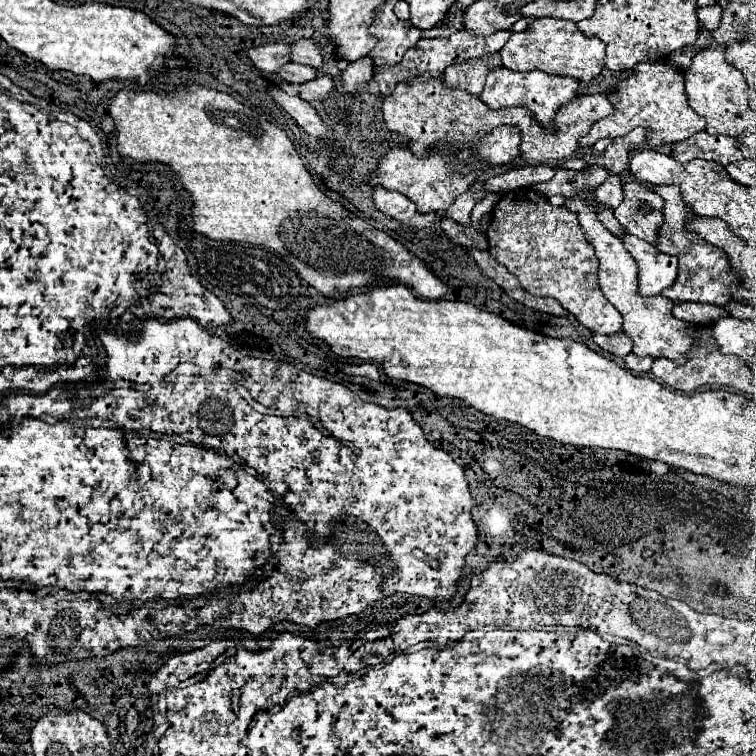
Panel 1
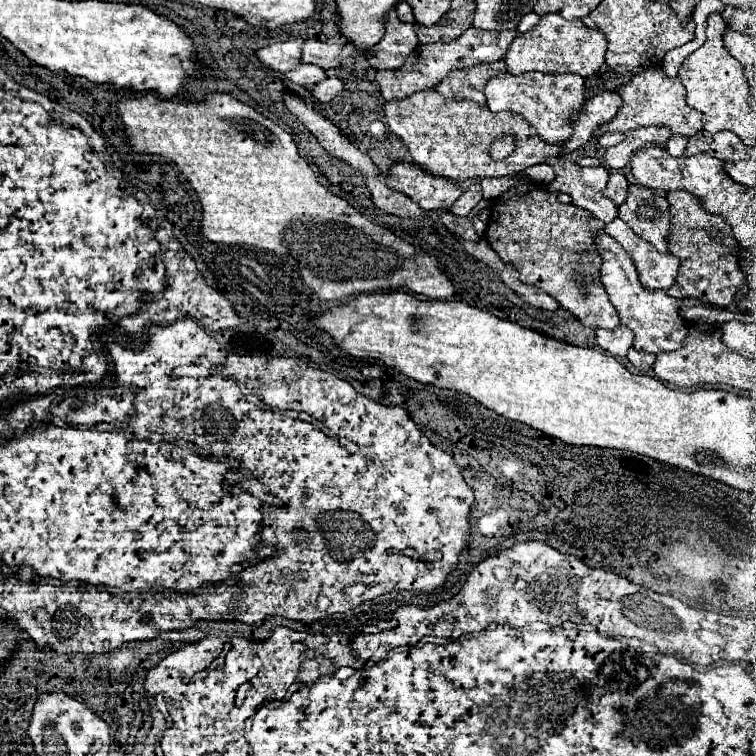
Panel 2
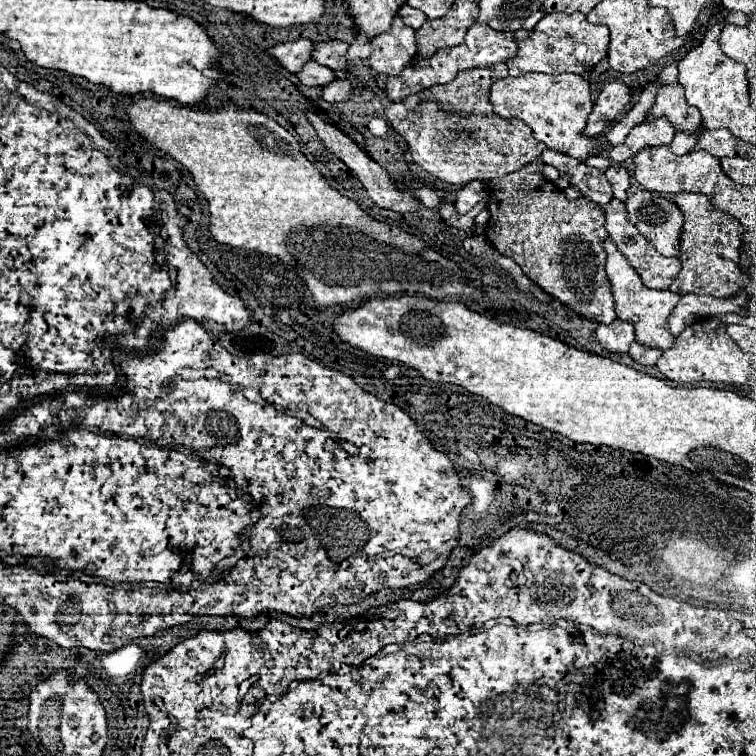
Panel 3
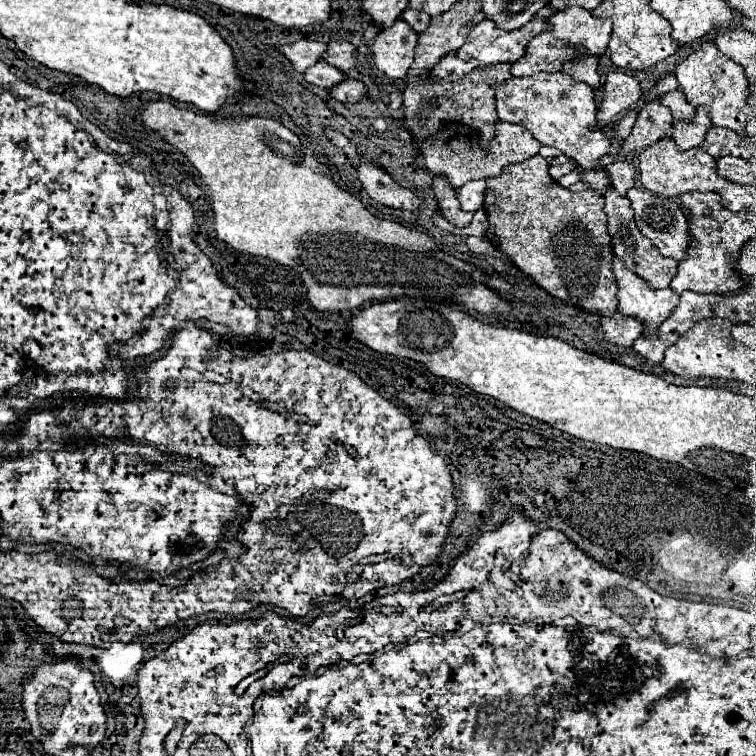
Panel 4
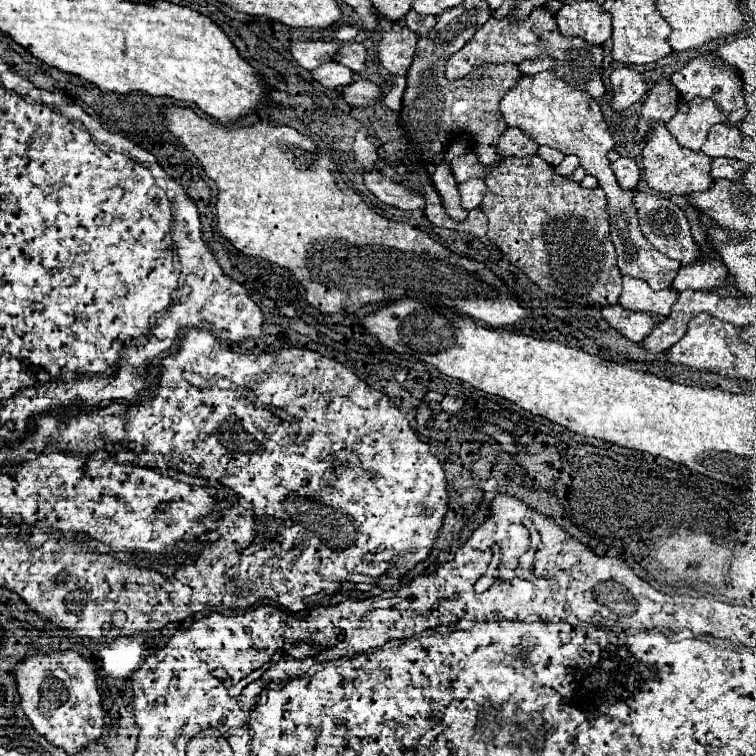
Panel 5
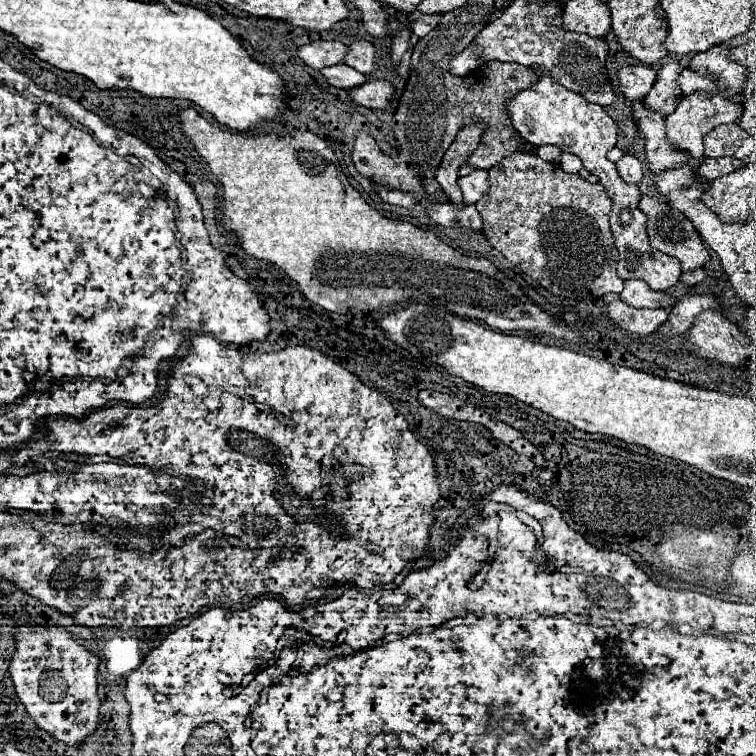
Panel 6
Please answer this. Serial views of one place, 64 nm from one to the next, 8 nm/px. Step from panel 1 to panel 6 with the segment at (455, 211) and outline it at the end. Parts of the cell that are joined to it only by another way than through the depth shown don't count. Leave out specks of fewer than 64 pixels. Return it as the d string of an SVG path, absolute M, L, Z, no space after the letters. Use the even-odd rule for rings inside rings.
M476 170L458 180L458 186L464 194L464 204L476 204L488 192L488 176L486 170Z

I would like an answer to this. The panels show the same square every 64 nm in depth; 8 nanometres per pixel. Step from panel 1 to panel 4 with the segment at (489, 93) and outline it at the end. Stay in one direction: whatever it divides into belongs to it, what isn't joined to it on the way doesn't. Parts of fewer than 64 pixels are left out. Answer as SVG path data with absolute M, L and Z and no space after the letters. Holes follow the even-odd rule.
M538 72L534 76L524 76L524 78L510 78L504 84L500 84L496 88L496 112L498 118L504 122L512 122L512 124L522 124L524 128L528 128L532 132L532 136L542 144L542 146L550 146L560 150L562 154L566 154L568 158L576 160L582 168L592 170L598 168L596 162L610 152L610 140L600 132L600 130L592 130L592 126L596 126L596 104L594 104L594 90L584 84L574 80L568 74L548 74L548 72Z

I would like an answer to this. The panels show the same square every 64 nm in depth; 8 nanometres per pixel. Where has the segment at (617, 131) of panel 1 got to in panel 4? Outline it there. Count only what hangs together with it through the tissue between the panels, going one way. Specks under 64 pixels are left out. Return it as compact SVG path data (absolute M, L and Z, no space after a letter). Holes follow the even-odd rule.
M680 88L674 90L674 92L662 94L662 96L660 96L660 104L664 104L666 108L670 108L672 118L674 118L676 122L678 122L678 120L682 120L682 122L692 122L692 120L694 120L696 108L686 102L684 92L682 92Z

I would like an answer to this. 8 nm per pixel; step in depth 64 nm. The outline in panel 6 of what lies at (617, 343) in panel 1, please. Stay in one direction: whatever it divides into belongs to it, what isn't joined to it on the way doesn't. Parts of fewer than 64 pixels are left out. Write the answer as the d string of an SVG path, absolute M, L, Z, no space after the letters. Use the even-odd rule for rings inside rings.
M612 300L606 306L608 316L624 330L636 336L648 336L658 330L658 326L668 318L668 312L664 308L648 310L648 308L632 308L624 304L622 300Z

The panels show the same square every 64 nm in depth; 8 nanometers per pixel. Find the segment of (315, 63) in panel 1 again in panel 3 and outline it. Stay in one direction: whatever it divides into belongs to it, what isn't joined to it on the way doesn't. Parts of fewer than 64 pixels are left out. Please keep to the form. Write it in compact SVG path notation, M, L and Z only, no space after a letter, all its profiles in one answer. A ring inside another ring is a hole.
M316 42L316 52L312 54L312 60L332 70L344 70L346 50L348 50L346 42Z

